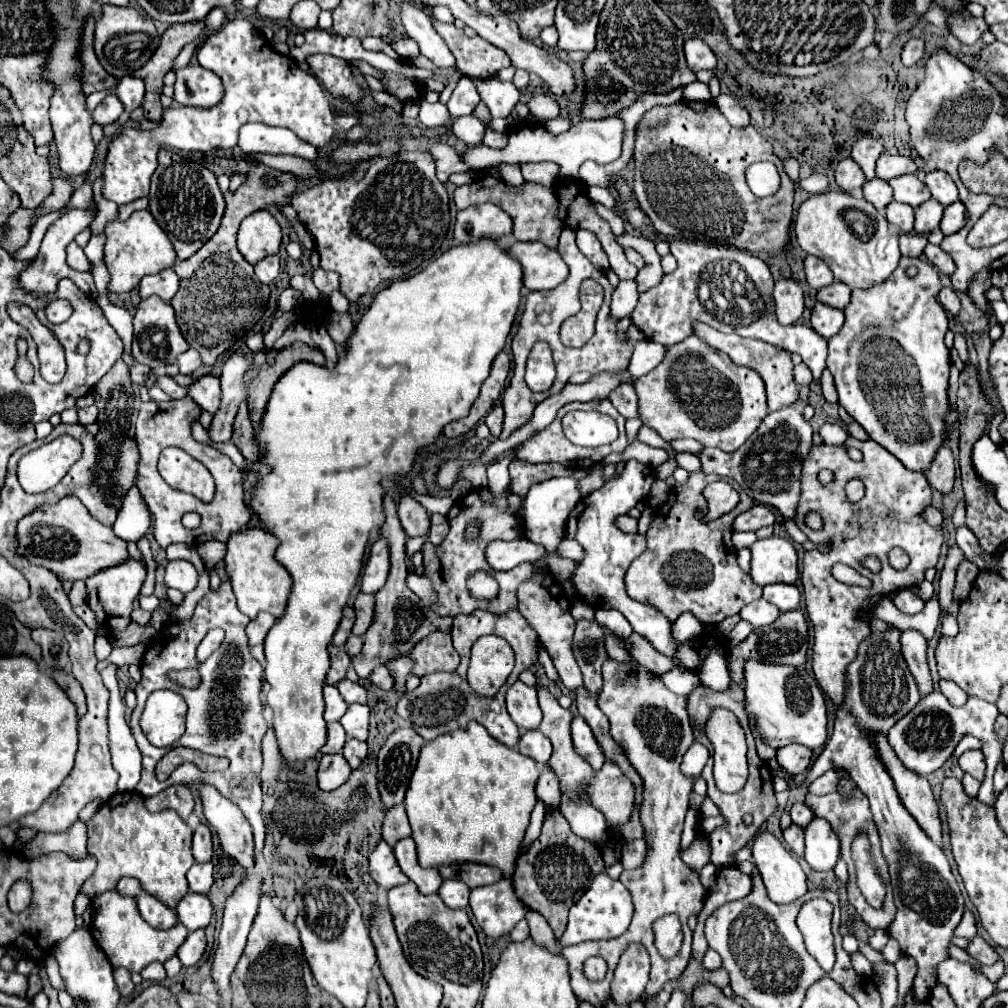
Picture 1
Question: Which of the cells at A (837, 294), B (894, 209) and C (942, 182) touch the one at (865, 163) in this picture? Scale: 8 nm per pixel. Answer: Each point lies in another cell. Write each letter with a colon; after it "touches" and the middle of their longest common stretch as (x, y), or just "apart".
A: apart
B: apart
C: apart

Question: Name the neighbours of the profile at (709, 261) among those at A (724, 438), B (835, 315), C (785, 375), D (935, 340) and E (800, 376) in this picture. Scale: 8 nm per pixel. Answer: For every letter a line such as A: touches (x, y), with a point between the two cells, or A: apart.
A: touches (681, 340)
B: touches (818, 333)
C: touches (739, 335)
D: touches (827, 354)
E: touches (809, 369)

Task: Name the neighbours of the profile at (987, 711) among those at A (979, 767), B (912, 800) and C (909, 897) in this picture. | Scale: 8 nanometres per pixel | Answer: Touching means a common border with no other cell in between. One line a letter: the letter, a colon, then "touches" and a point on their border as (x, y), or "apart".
A: touches (985, 765)
B: touches (900, 761)
C: touches (903, 716)

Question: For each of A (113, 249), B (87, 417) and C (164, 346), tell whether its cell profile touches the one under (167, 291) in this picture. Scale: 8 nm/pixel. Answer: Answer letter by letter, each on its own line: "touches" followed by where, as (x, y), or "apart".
A: touches (153, 273)
B: apart
C: touches (157, 295)

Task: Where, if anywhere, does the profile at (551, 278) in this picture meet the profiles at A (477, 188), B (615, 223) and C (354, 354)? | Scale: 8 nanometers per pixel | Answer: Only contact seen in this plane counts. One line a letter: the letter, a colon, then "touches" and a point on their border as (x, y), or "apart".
A: touches (537, 241)
B: apart
C: touches (516, 262)

